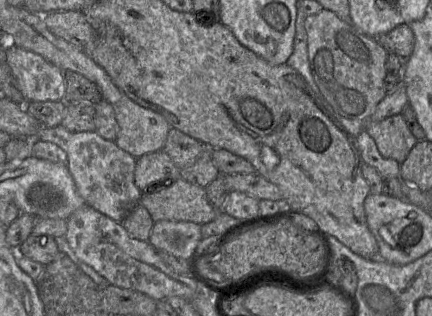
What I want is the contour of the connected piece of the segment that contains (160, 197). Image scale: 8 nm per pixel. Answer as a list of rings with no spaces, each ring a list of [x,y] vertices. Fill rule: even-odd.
[[[179,176],[168,186],[143,191],[139,204],[146,208],[154,222],[172,220],[202,225],[218,214],[210,204],[205,188]]]

